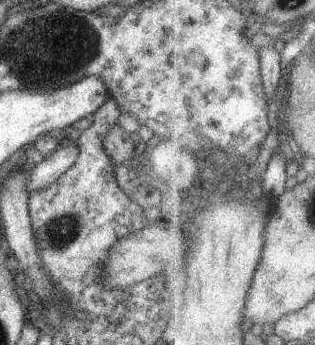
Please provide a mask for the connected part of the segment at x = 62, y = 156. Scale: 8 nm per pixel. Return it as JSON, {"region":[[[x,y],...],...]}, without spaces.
{"region":[[[63,141],[59,150],[55,150],[48,158],[35,165],[30,173],[30,180],[27,186],[28,192],[42,191],[44,187],[59,179],[63,172],[77,161],[80,154],[78,141]]]}

